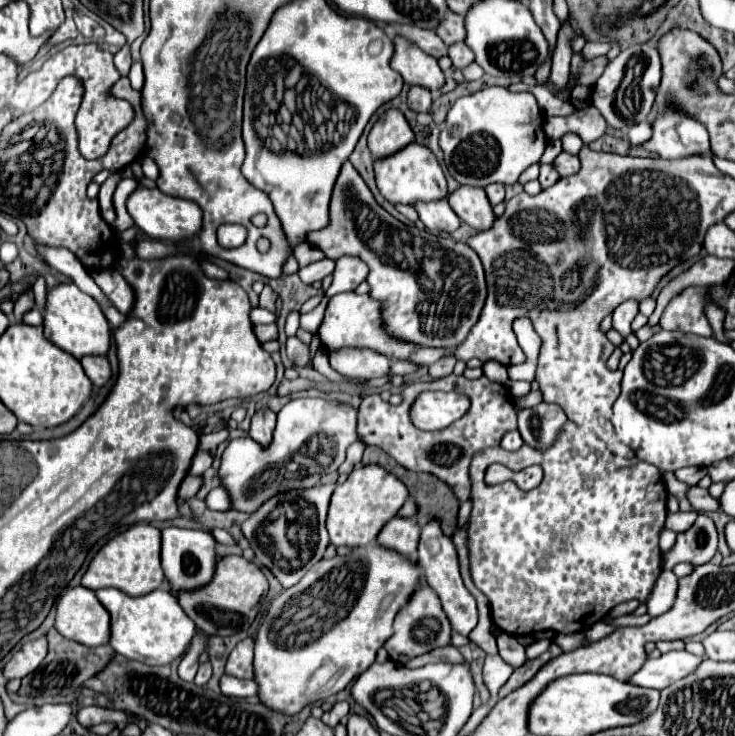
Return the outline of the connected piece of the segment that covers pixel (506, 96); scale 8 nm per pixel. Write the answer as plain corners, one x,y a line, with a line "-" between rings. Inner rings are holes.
485,87
455,101
455,105
449,109
445,129
439,135
439,145
445,153
445,165
449,175
461,185
487,187
491,183
517,183
519,175
529,165
539,163
547,147
547,137
543,133
543,113
531,93
513,93
505,87

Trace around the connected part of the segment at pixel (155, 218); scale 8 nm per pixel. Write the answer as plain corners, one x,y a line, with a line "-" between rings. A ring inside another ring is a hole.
137,187
131,193
131,197
127,199
127,211
129,211
133,223
143,233
147,233
151,239
161,239
161,241
177,243
183,237
193,237
201,229
201,209
199,209
197,203
165,195
159,189

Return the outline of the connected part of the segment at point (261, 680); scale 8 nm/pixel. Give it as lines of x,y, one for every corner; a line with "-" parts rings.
379,543
353,547
347,555
321,559
313,565
303,579
275,597
255,637
253,681
257,683
259,701
279,713
297,715
305,705
325,701
327,697
343,691
353,679
369,669
377,651
393,635
393,619
403,609
405,601
419,589
421,569
415,559
401,555

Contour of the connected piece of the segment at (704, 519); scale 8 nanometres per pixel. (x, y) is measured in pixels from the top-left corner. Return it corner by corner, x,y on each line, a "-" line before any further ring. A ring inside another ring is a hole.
699,513
695,525
677,535
675,547
663,555
663,569
673,569
681,561
689,561
693,565
707,563
717,551
717,531
711,517

